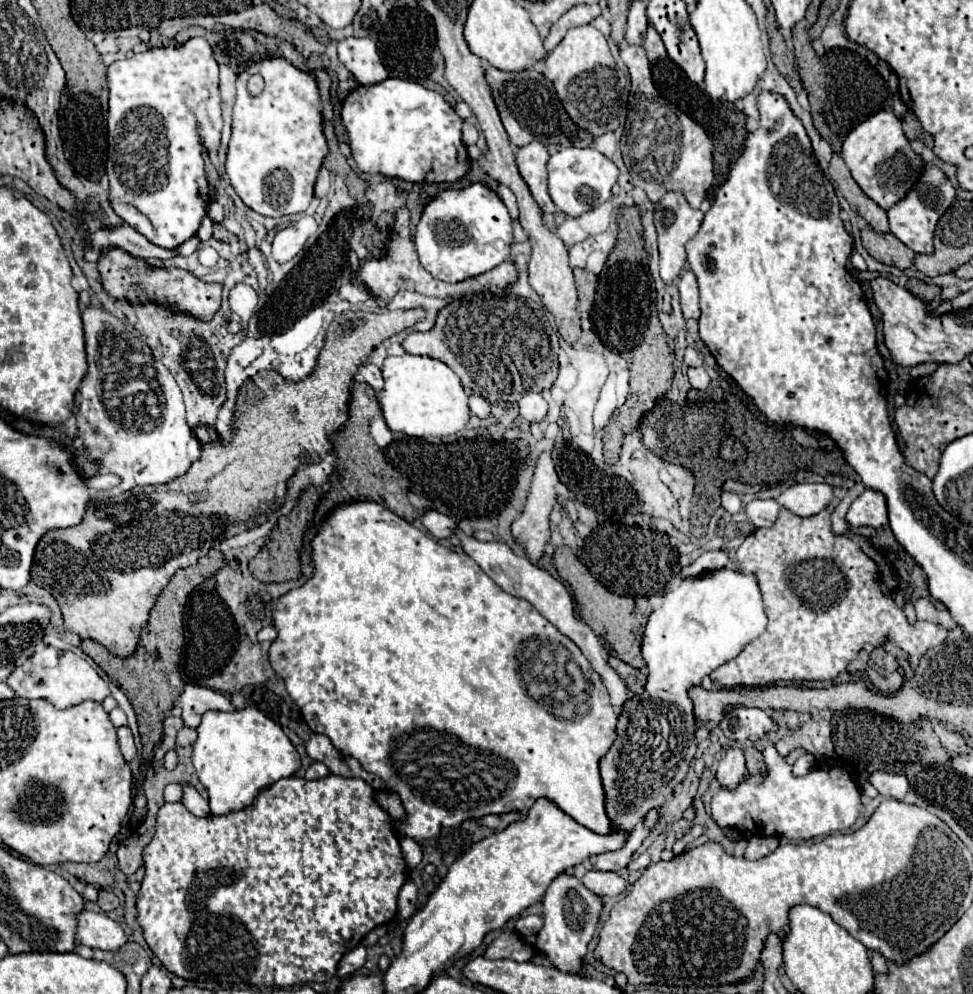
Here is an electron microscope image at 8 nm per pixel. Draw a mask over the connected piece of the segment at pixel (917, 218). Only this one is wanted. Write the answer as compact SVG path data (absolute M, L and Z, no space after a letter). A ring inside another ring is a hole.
M923 163L919 181L913 183L913 187L907 191L907 195L901 201L897 201L891 209L887 209L891 233L897 239L901 239L915 253L933 251L935 225L937 225L939 217L945 213L945 209L951 205L953 199L955 199L955 185L947 179L947 175L939 167Z

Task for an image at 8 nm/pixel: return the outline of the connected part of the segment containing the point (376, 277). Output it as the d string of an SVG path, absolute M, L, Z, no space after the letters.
M405 207L399 209L397 215L395 215L395 225L393 225L393 231L391 231L391 247L389 247L387 255L381 257L381 259L371 259L371 261L363 263L361 269L359 269L359 277L365 283L365 287L369 289L369 293L383 303L389 303L391 297L401 289L415 291L415 293L421 293L421 295L433 295L433 297L449 297L449 295L455 297L455 295L459 295L459 283L449 285L441 279L435 279L431 273L427 273L421 267L419 259L417 259L415 245L411 241L409 211Z

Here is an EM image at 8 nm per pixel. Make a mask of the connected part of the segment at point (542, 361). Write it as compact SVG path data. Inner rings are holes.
M485 291L485 293L457 299L451 305L445 305L437 313L437 321L431 331L425 333L413 331L403 339L401 347L411 355L425 355L443 361L455 371L463 387L471 389L475 395L485 397L489 403L501 403L501 401L513 403L517 401L517 393L523 395L527 393L527 389L541 393L543 389L549 389L555 383L559 371L559 363L557 363L559 343L553 343L551 335L545 331L543 307L513 293Z

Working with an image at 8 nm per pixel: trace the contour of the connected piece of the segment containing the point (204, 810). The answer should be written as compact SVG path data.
M183 783L183 799L181 803L197 817L209 815L209 803L197 793L197 789L191 783Z

